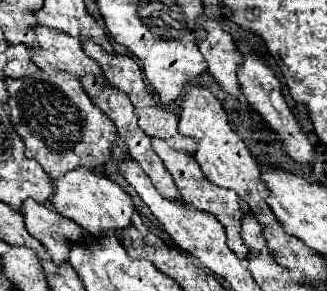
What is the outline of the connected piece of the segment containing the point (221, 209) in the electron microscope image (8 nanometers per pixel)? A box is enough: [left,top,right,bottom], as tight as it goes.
[151,138,247,258]

